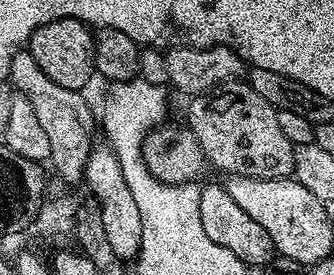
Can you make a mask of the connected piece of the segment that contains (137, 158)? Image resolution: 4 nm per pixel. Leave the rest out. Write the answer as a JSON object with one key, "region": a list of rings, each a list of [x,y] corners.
{"region":[[[140,75],[131,81],[115,81],[108,86],[109,94],[105,97],[105,110],[99,113],[99,121],[105,124],[105,133],[110,137],[111,148],[115,156],[119,159],[119,167],[123,171],[123,179],[127,179],[127,187],[131,187],[131,195],[135,195],[135,199],[147,199],[147,174],[149,168],[145,166],[145,160],[141,154],[141,143],[145,136],[148,135],[156,126],[162,124],[166,120],[165,112],[169,109],[169,97],[166,86],[155,86],[154,83],[147,83]]]}

